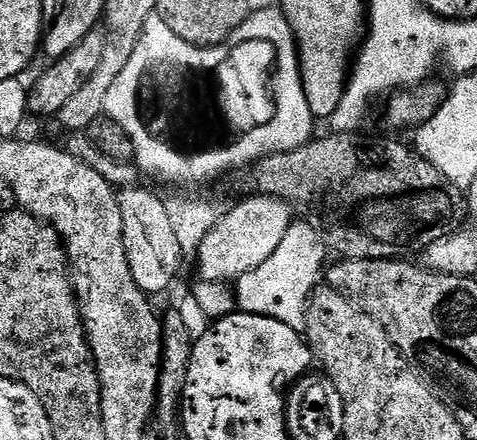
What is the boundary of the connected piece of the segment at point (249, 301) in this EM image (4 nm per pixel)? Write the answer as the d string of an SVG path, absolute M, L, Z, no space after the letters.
M293 222L286 238L282 238L278 250L274 250L274 254L270 254L270 258L266 258L266 262L262 262L258 270L250 270L235 281L236 300L232 297L229 289L231 287L227 283L197 283L194 295L199 305L211 318L229 316L237 308L242 312L286 322L286 326L290 326L298 333L303 333L308 326L308 300L312 297L314 289L321 283L322 273L326 268L324 259L327 256L330 256L329 249L318 234L318 230L303 222Z

